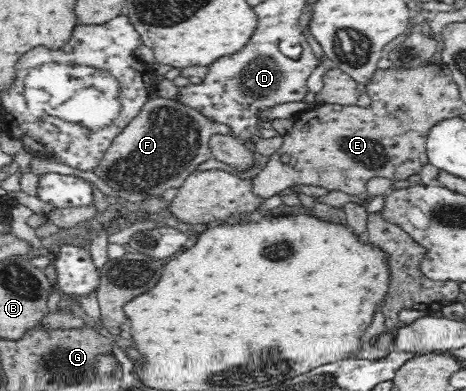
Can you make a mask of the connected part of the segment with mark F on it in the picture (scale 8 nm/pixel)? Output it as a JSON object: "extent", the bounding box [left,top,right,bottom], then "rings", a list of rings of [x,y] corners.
{"extent":[89,96,228,197],"rings":[[[152,96],[145,109],[111,140],[109,147],[103,150],[89,173],[99,177],[109,189],[161,197],[166,189],[181,187],[197,165],[212,157],[210,141],[213,136],[228,135],[225,131],[223,125],[209,121],[204,115],[178,104],[174,99]]]}

